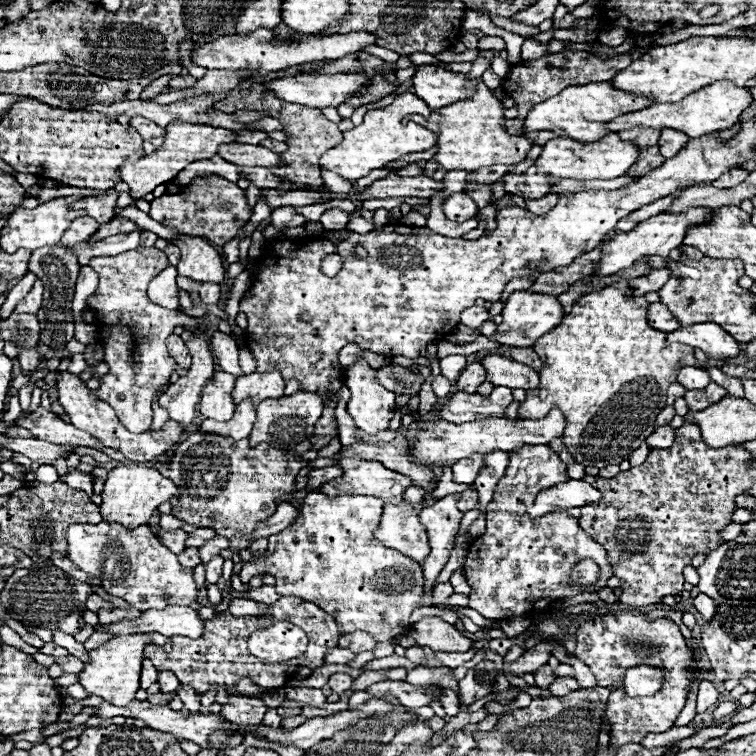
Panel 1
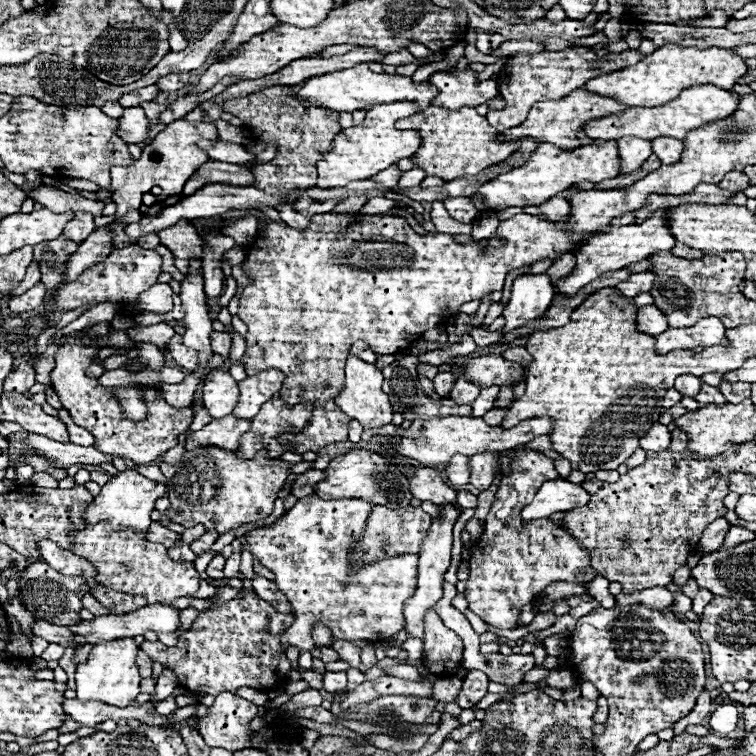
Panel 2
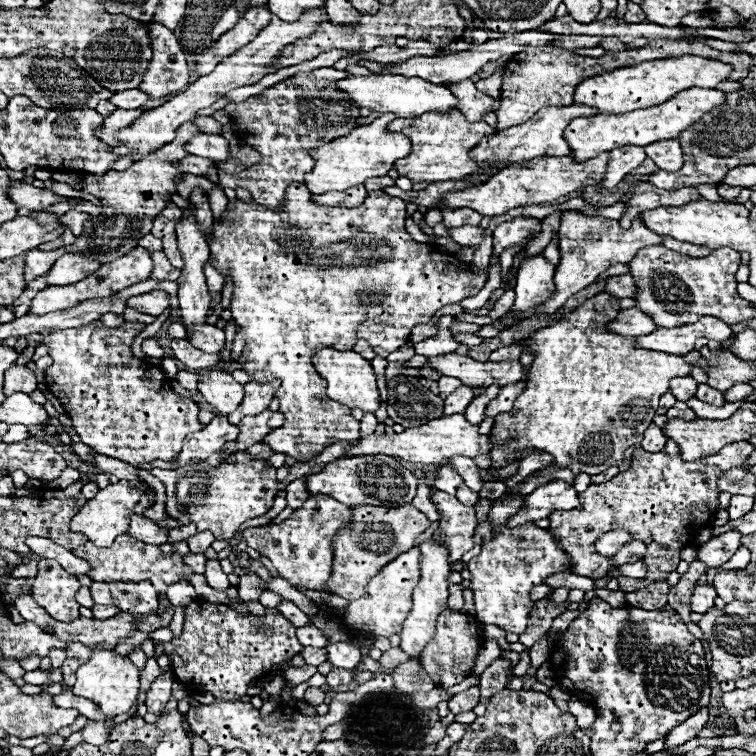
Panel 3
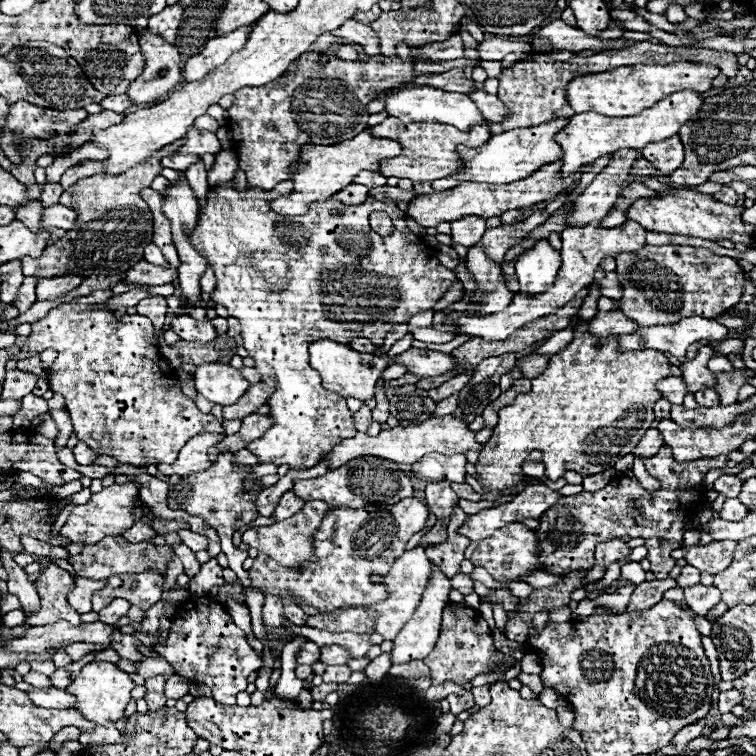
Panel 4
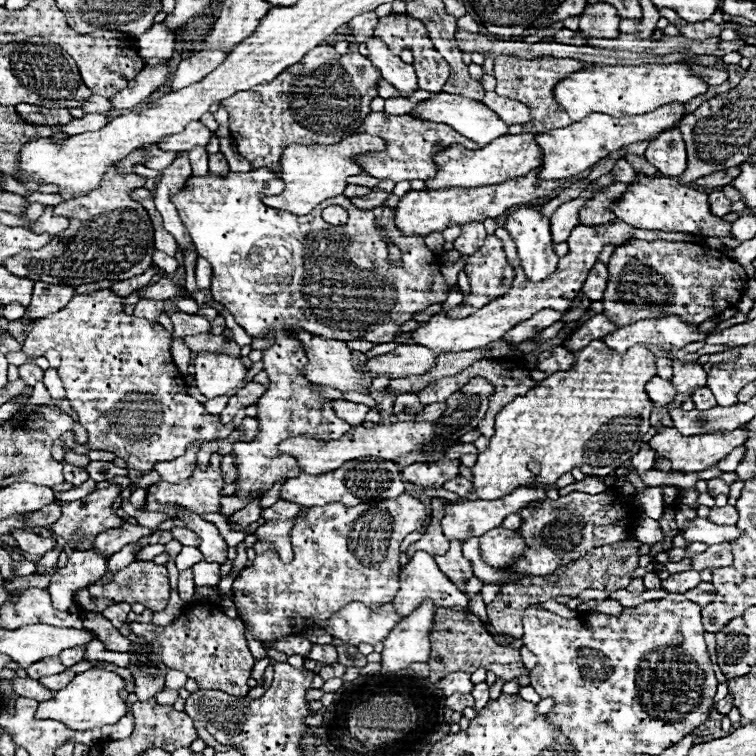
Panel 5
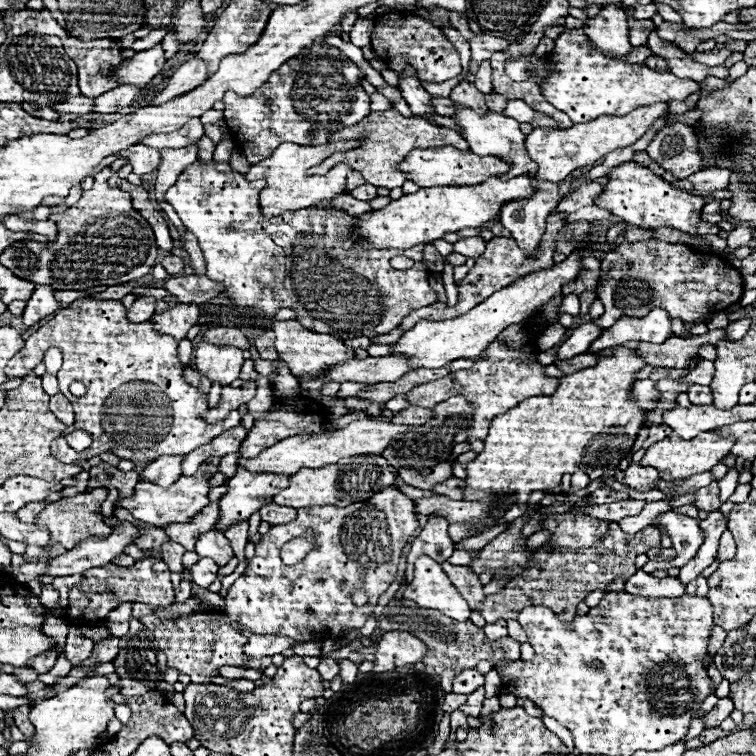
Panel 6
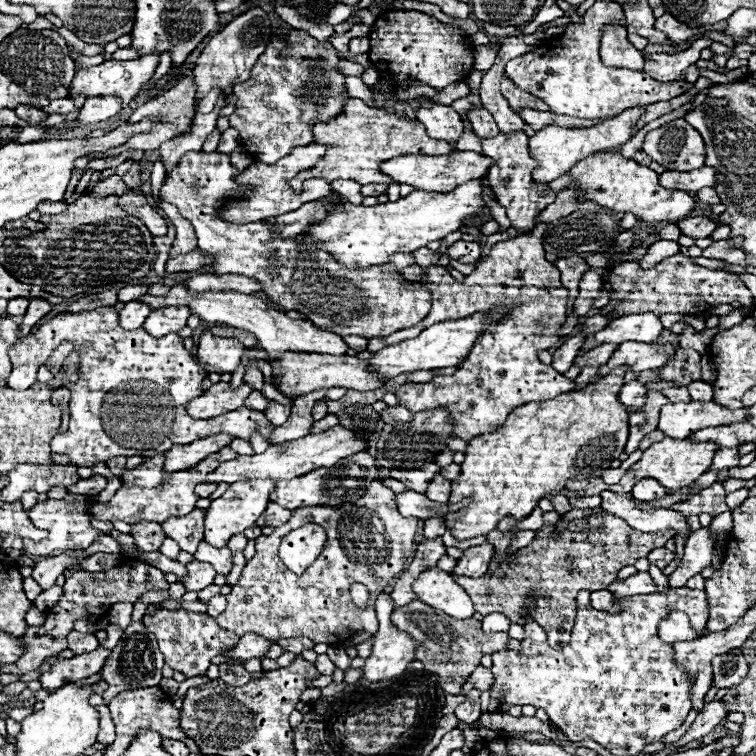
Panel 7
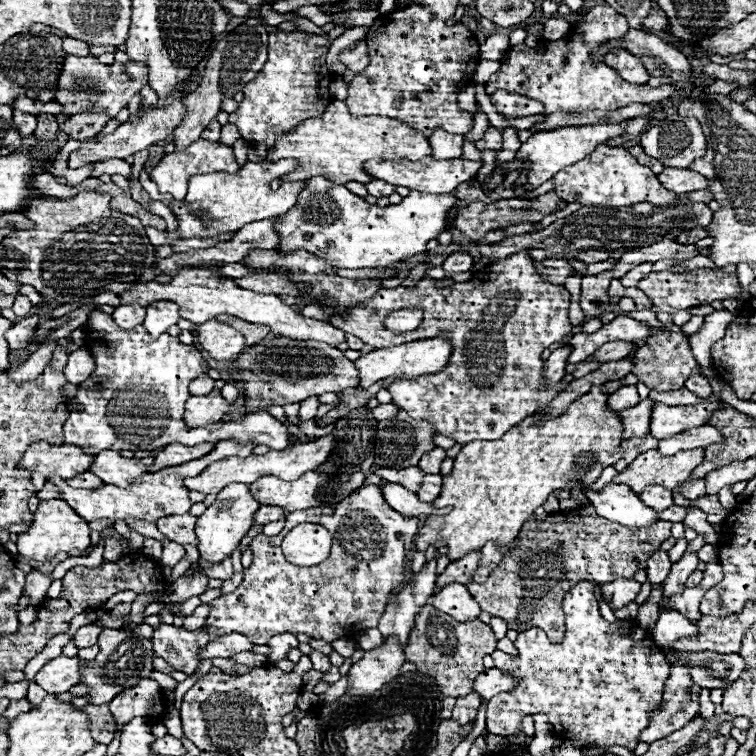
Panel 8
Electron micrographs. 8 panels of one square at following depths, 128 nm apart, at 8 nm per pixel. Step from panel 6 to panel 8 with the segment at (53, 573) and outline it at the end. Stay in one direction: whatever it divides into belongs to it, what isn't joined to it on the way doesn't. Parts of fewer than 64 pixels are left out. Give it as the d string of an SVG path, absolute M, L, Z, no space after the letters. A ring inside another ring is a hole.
M30 572L26 576L26 584L24 584L24 594L30 598L30 606L38 606L44 596L46 596L46 590L50 586L50 576L44 576L44 574L36 574L36 572Z

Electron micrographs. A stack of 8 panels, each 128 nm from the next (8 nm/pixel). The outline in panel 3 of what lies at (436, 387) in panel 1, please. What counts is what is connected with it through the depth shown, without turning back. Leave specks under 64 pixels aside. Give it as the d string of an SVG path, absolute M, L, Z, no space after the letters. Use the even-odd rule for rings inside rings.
M444 376L438 380L438 384L440 384L440 394L438 394L438 396L440 396L442 400L444 400L448 394L452 394L456 388L462 386L460 380L448 380L448 378L444 378Z

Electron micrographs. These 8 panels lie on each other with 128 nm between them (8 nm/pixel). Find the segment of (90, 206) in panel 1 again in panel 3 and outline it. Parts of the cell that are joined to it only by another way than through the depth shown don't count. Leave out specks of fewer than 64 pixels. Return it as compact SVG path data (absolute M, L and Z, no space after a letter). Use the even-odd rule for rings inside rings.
M10 180L8 198L18 208L28 208L28 210L40 210L42 206L52 206L56 202L66 202L66 198L60 198L60 196L56 196L56 194L44 190L44 188L36 188L36 186L20 182L20 180Z

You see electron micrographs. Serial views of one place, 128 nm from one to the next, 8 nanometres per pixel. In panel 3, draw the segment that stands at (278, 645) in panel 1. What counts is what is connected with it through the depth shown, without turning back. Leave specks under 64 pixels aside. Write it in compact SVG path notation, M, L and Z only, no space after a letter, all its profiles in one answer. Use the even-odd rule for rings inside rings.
M316 494L310 496L302 508L292 512L288 520L282 524L272 526L258 526L244 530L244 540L250 548L258 550L262 556L270 558L272 564L278 568L278 572L292 584L292 586L306 586L312 590L324 590L324 584L332 570L332 536L336 530L344 528L350 522L352 508ZM412 548L400 554L396 560L386 564L368 584L368 592L372 596L358 598L348 604L342 612L342 622L350 632L366 632L372 636L392 636L398 634L402 622L406 620L408 612L412 610L412 592L420 580L420 550ZM312 624L304 626L304 628L298 628L296 636L298 636L302 646L314 646L314 648L326 648L328 646L328 638Z

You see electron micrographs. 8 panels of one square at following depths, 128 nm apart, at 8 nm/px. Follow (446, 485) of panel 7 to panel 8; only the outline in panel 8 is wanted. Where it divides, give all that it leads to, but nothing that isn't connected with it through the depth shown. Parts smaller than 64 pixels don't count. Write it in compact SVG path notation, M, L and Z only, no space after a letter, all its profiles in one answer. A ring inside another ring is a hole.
M426 474L420 484L420 490L416 494L418 494L418 500L432 502L432 500L436 500L436 496L440 496L440 490L442 490L442 476L440 474Z

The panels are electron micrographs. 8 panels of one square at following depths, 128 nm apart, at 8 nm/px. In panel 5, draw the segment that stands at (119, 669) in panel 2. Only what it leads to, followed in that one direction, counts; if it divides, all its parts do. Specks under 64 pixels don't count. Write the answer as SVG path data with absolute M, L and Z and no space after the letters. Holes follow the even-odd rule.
M90 668L82 674L76 674L76 678L66 688L58 690L52 700L40 702L36 710L36 718L38 720L58 720L66 724L70 730L80 730L80 732L116 724L126 714L126 704L118 696L122 688L124 688L124 680L118 674L108 672L108 670Z

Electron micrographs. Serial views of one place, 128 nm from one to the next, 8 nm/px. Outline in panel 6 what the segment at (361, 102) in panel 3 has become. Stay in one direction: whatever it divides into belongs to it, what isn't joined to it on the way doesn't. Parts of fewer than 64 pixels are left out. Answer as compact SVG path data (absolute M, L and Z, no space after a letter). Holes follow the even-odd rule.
M460 104L456 106L454 120L462 124L464 138L470 144L470 150L474 154L478 154L478 156L498 156L498 158L502 158L504 162L510 164L510 172L500 180L510 180L514 176L534 174L536 172L536 162L530 160L530 156L528 156L528 152L524 148L526 136L520 132L520 122L516 122L516 120L508 118L508 116L502 116L502 114L494 114L494 112L488 112L486 116L480 116L474 110L464 108Z

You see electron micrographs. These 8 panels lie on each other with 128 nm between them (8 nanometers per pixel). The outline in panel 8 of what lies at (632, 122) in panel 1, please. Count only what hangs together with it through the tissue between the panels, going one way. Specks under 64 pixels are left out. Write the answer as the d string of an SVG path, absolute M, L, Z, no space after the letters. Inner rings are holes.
M624 122L622 124L602 124L602 126L580 126L580 128L558 128L558 130L550 130L550 132L536 132L532 134L522 148L516 152L516 160L526 160L530 162L530 170L528 170L528 182L526 182L526 190L536 190L540 184L544 184L546 180L550 180L556 172L560 172L564 166L572 166L580 160L584 160L598 144L604 144L610 138L616 138L624 132Z

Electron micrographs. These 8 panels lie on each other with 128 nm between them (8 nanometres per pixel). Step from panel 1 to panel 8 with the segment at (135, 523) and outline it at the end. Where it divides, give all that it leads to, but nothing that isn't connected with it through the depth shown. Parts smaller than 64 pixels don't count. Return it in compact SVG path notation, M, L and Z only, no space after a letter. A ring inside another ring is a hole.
M42 500L38 504L38 510L34 514L34 522L28 528L28 532L18 534L18 556L26 558L26 560L50 560L54 558L58 552L70 552L70 550L86 550L90 546L90 528L88 522L80 520L80 516L76 516L76 512L72 512L72 508L68 508L68 504L64 504L64 500Z

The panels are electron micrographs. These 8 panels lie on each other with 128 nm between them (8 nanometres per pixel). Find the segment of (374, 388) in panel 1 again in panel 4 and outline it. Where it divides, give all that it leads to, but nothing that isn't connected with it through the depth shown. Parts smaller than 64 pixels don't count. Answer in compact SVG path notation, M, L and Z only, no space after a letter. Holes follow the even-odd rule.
M318 340L318 342L310 344L310 366L314 370L318 370L318 374L322 378L322 386L344 398L352 396L362 402L366 402L368 398L374 396L376 380L380 378L380 372L384 368L388 368L388 360L390 360L390 356L376 356L376 354L364 356L362 352L356 352L348 346L332 342L332 340Z

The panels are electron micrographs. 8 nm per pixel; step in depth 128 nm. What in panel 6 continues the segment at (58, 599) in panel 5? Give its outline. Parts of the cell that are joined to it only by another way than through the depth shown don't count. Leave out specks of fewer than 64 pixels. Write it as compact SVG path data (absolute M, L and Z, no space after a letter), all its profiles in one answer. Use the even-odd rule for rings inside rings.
M74 574L70 576L58 576L56 580L52 580L52 586L60 592L60 600L56 604L56 608L66 608L66 600L68 600L68 590L78 584L82 576L80 574Z

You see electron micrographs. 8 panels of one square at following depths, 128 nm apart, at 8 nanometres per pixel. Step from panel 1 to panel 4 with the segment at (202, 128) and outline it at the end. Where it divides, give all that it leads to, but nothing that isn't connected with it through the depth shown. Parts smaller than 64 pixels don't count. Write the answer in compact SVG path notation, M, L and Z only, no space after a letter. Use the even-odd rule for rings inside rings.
M182 140L168 144L160 152L154 152L144 164L136 164L134 168L118 174L118 176L100 176L94 174L90 178L82 178L70 190L60 196L60 204L78 212L78 220L74 228L66 232L52 246L44 248L40 258L24 256L20 258L24 276L36 278L54 278L66 274L88 276L114 276L128 272L134 264L144 260L144 248L152 242L152 214L144 200L140 200L140 190L148 188L152 180L160 174L160 160L164 156L176 154ZM108 218L108 220L102 220Z

